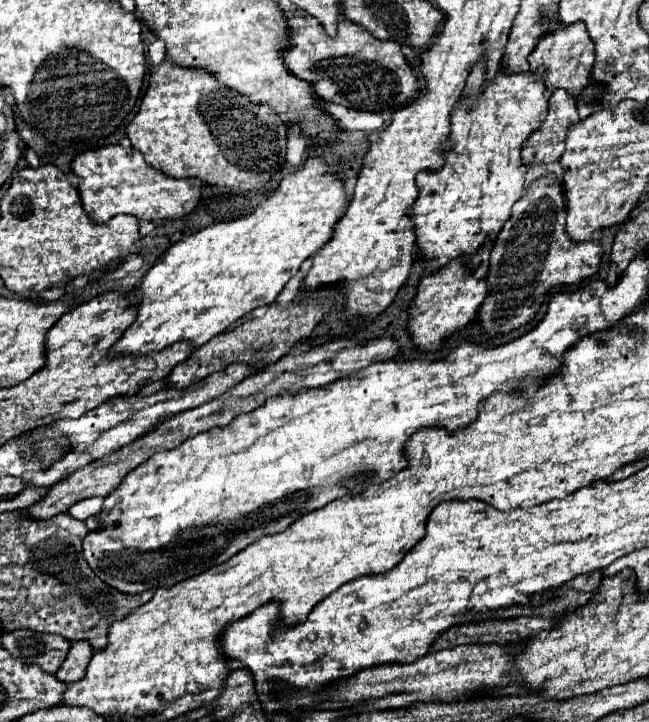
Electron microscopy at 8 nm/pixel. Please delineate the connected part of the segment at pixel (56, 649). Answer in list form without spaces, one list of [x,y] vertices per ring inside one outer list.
[[[13,630],[1,634],[3,648],[21,662],[35,664],[47,674],[55,674],[71,648],[71,642],[61,636],[41,634],[31,630]]]

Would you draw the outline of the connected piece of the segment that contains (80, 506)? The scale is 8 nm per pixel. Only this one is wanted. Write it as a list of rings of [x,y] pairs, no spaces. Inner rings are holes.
[[[87,498],[83,502],[77,502],[75,506],[71,506],[67,512],[77,518],[77,520],[83,520],[83,518],[89,518],[93,514],[99,514],[101,512],[101,504],[103,504],[103,498]]]

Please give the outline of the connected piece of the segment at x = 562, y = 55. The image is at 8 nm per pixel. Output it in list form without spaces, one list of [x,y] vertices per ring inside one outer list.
[[[541,16],[541,24],[545,24],[549,28],[549,32],[545,32],[545,36],[539,40],[535,50],[531,52],[529,66],[531,66],[531,70],[535,70],[539,66],[547,68],[545,86],[549,92],[563,88],[571,96],[577,98],[581,94],[581,90],[589,84],[589,76],[591,76],[591,68],[593,68],[593,60],[595,60],[595,44],[589,40],[589,34],[587,34],[583,22],[565,26],[557,18]]]

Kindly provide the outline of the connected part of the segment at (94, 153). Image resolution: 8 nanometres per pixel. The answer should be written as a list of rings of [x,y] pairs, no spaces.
[[[103,146],[99,150],[91,150],[79,154],[71,162],[73,172],[79,178],[79,194],[81,202],[85,202],[85,212],[97,224],[107,222],[117,214],[131,214],[139,220],[177,220],[191,214],[201,196],[201,184],[193,178],[177,180],[167,176],[143,162],[143,154],[133,148],[121,146]]]

